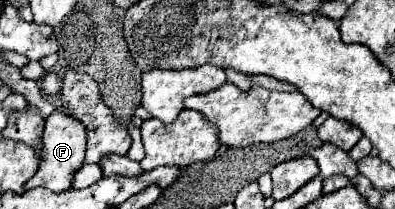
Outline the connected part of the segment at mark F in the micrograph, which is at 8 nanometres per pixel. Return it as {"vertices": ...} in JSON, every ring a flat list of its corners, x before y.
{"vertices":[[53,111,45,121,45,129,41,135,41,151,35,151,37,159,39,159,37,171,25,183,25,191,35,189,35,187,47,187,55,193,69,191,71,183,73,183,73,175,79,171,79,167,83,165,83,159,85,159,85,143,87,143,85,135,87,135,87,131,77,119,73,119,61,111]]}

